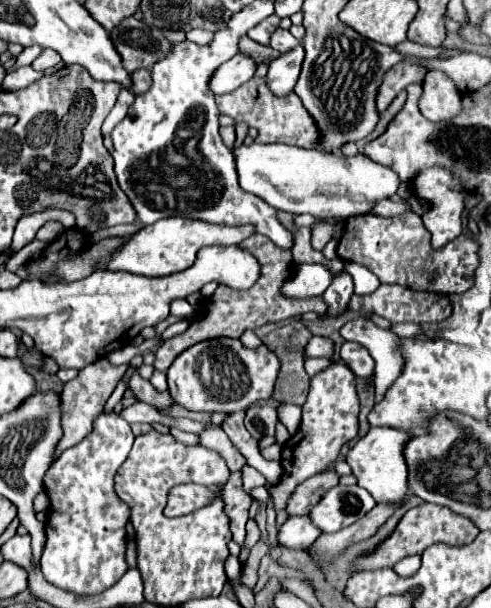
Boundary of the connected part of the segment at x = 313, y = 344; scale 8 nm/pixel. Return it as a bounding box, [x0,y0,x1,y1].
[303,337,333,359]

